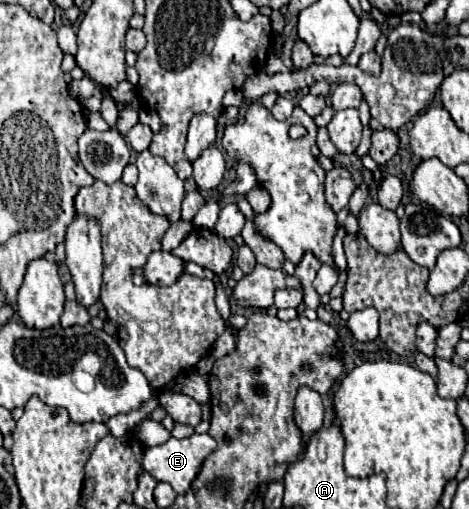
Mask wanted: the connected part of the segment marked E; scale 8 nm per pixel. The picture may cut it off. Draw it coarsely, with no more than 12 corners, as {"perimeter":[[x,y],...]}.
{"perimeter":[[210,435],[170,437],[144,451],[142,467],[176,493],[186,493],[202,461]]}

